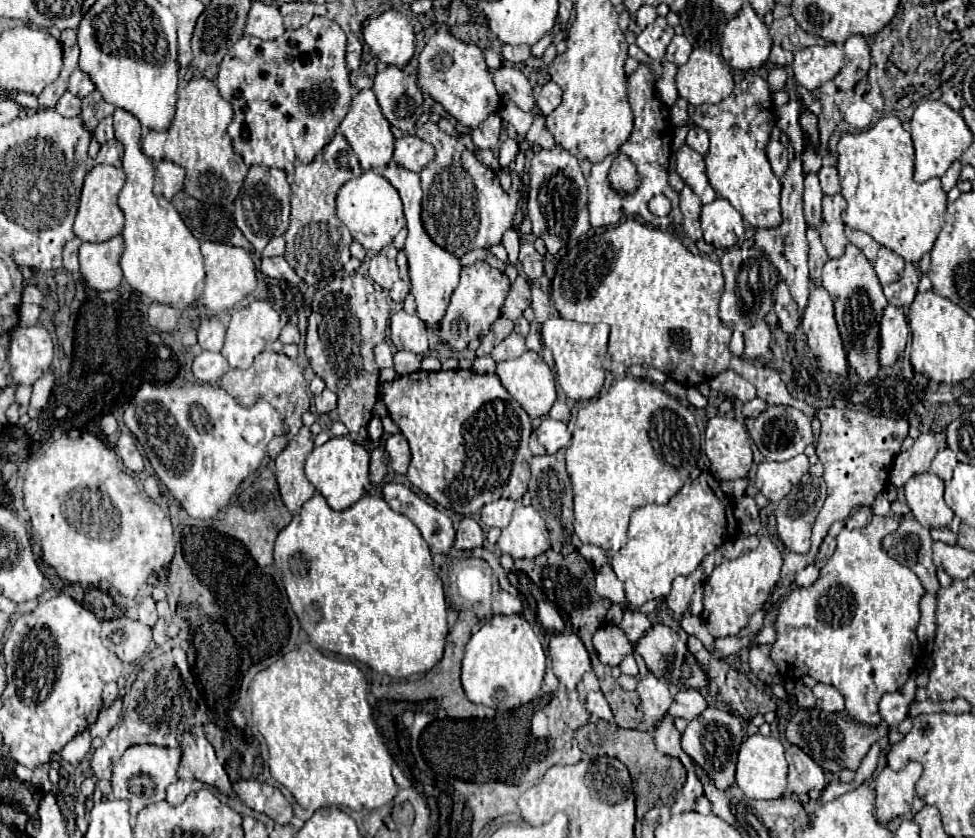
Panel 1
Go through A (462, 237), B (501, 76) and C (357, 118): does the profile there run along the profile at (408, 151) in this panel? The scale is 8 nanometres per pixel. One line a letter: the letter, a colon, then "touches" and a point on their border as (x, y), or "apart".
A: touches (432, 148)
B: apart
C: touches (393, 150)

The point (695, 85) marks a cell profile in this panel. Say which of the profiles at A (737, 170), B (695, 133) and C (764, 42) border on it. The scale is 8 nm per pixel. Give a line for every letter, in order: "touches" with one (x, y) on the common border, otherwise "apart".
A: touches (721, 100)
B: apart
C: touches (726, 63)

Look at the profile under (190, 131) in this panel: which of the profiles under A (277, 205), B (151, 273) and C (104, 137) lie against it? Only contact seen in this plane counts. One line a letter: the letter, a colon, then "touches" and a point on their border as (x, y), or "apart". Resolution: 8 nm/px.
A: touches (240, 187)
B: touches (142, 149)
C: apart

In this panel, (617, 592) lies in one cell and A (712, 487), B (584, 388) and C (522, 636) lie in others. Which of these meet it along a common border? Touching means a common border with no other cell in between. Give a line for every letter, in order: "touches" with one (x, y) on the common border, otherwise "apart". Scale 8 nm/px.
A: touches (625, 592)
B: apart
C: apart

